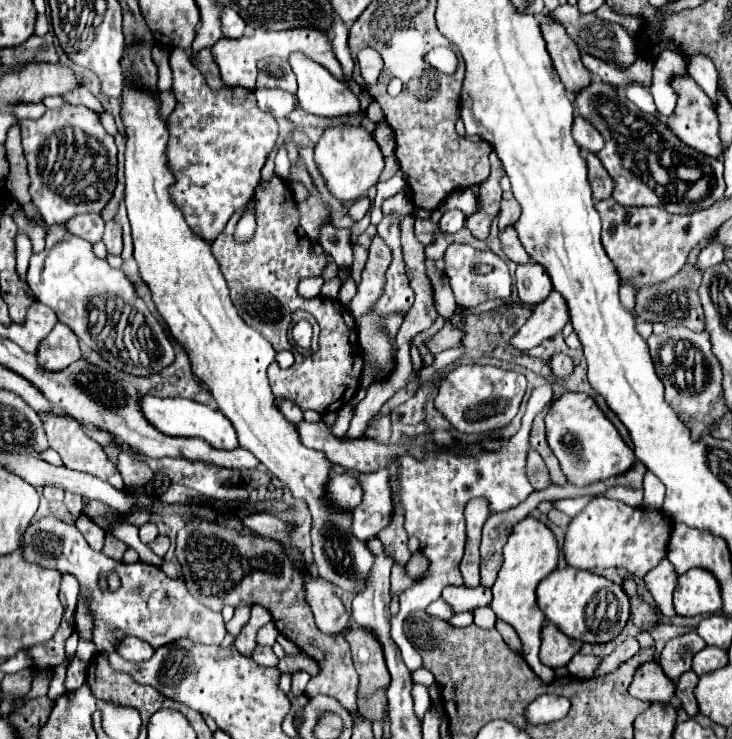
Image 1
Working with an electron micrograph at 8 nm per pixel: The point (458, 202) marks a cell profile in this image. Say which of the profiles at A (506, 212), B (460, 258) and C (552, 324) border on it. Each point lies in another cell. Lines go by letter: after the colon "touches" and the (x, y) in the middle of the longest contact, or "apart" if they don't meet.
A: apart
B: apart
C: apart

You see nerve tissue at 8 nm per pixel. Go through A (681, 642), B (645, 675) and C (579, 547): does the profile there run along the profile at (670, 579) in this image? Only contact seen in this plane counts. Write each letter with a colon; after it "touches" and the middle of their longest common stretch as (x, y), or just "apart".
A: apart
B: apart
C: touches (654, 568)

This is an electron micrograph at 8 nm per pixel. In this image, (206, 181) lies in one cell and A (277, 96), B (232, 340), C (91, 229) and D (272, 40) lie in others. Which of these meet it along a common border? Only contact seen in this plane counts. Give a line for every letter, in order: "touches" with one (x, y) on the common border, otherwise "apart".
A: touches (259, 107)
B: touches (174, 183)
C: apart
D: touches (240, 86)

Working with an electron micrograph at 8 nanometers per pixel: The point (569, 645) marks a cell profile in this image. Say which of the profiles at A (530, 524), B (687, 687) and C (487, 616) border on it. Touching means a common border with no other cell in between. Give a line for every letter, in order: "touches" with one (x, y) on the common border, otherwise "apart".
A: touches (539, 649)
B: apart
C: apart

